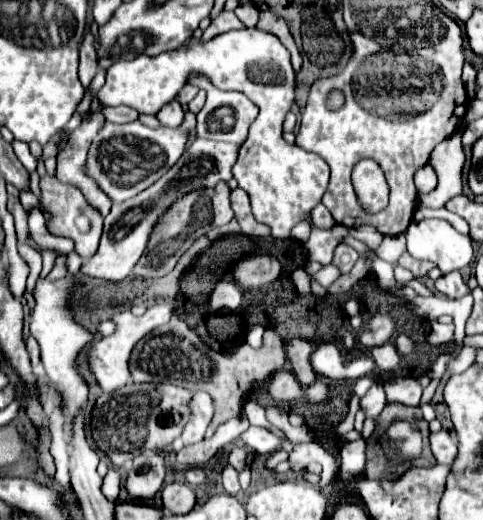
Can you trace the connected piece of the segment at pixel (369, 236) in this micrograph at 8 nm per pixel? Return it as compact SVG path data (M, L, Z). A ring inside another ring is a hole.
M362 226L362 228L352 228L352 236L366 242L370 248L376 248L376 244L382 240L382 234L374 230L372 226Z

